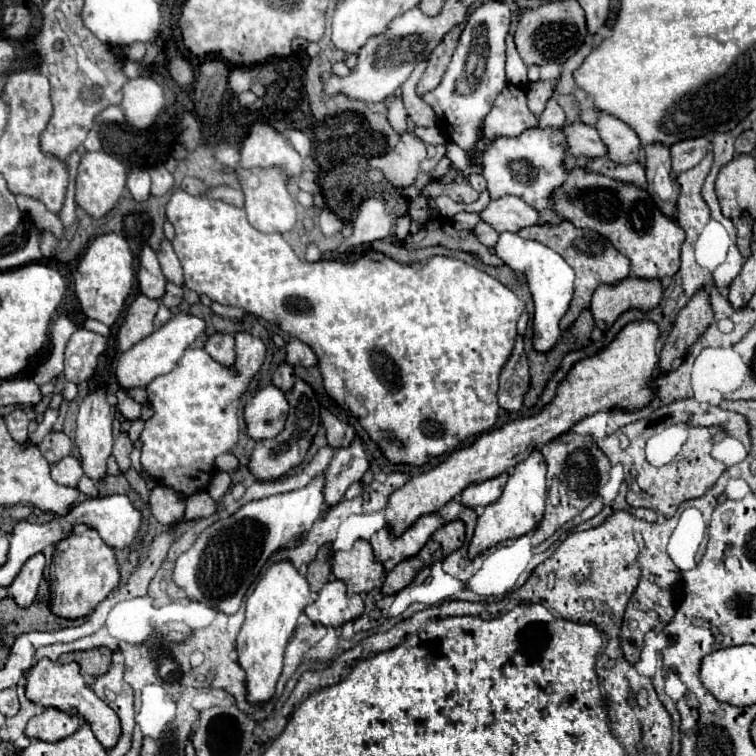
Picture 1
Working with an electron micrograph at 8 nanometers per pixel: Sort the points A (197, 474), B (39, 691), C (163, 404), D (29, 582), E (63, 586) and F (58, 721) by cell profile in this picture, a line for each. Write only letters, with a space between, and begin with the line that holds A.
A C
B
D
E
F

